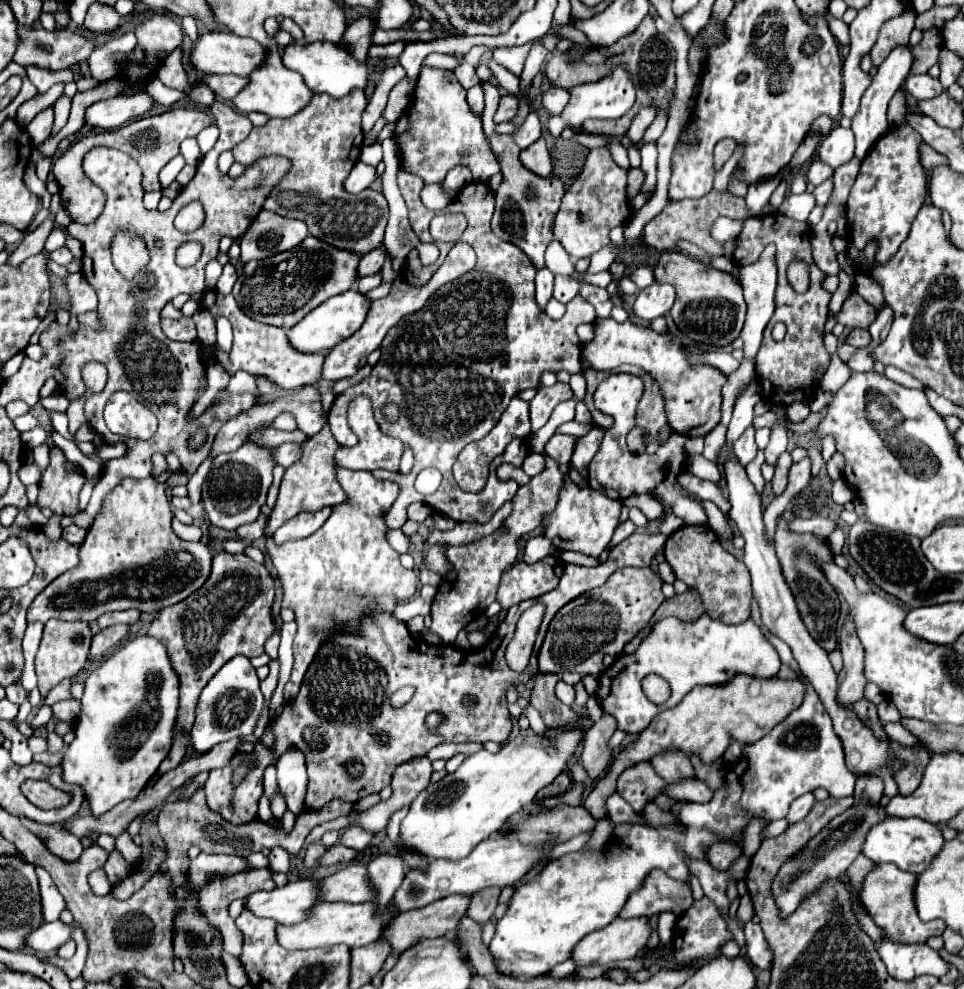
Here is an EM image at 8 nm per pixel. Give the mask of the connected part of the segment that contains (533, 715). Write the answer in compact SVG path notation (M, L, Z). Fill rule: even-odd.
M530 704L526 707L525 715L529 719L530 728L534 731L534 733L546 736L546 725L544 724L541 715Z

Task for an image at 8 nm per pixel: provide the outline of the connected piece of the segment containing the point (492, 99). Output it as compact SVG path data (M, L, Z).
M483 82L483 90L485 90L485 110L483 110L483 132L485 138L489 142L489 148L493 154L497 154L499 158L499 166L501 166L501 174L503 174L503 182L495 192L495 214L491 220L491 228L495 232L495 236L499 236L505 242L515 244L517 248L521 248L529 260L533 262L533 266L537 270L541 270L545 266L545 258L543 252L547 248L547 244L553 240L553 218L559 210L561 198L565 194L565 184L561 178L557 176L539 176L533 174L531 170L527 170L521 160L519 160L519 146L515 146L515 142L511 140L511 136L507 134L495 134L495 122L493 122L493 114L497 110L499 104L499 90L489 84Z

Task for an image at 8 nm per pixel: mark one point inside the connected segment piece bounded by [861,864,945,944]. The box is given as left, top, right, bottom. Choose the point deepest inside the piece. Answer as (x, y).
(887, 894)

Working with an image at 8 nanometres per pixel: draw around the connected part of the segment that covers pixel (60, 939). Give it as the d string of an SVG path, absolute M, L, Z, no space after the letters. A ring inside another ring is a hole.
M61 920L43 924L41 928L37 928L27 942L27 948L33 948L35 952L47 954L47 952L55 952L59 950L67 940L71 940L73 928Z

